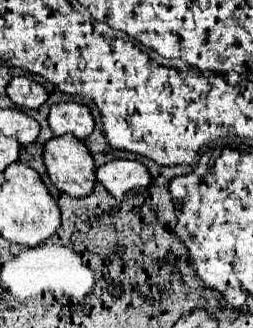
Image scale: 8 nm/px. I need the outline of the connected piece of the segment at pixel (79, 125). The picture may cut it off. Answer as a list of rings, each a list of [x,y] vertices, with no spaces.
[[[74,101],[52,105],[48,123],[54,135],[70,133],[78,139],[86,139],[94,129],[94,119],[90,115],[90,109]]]

